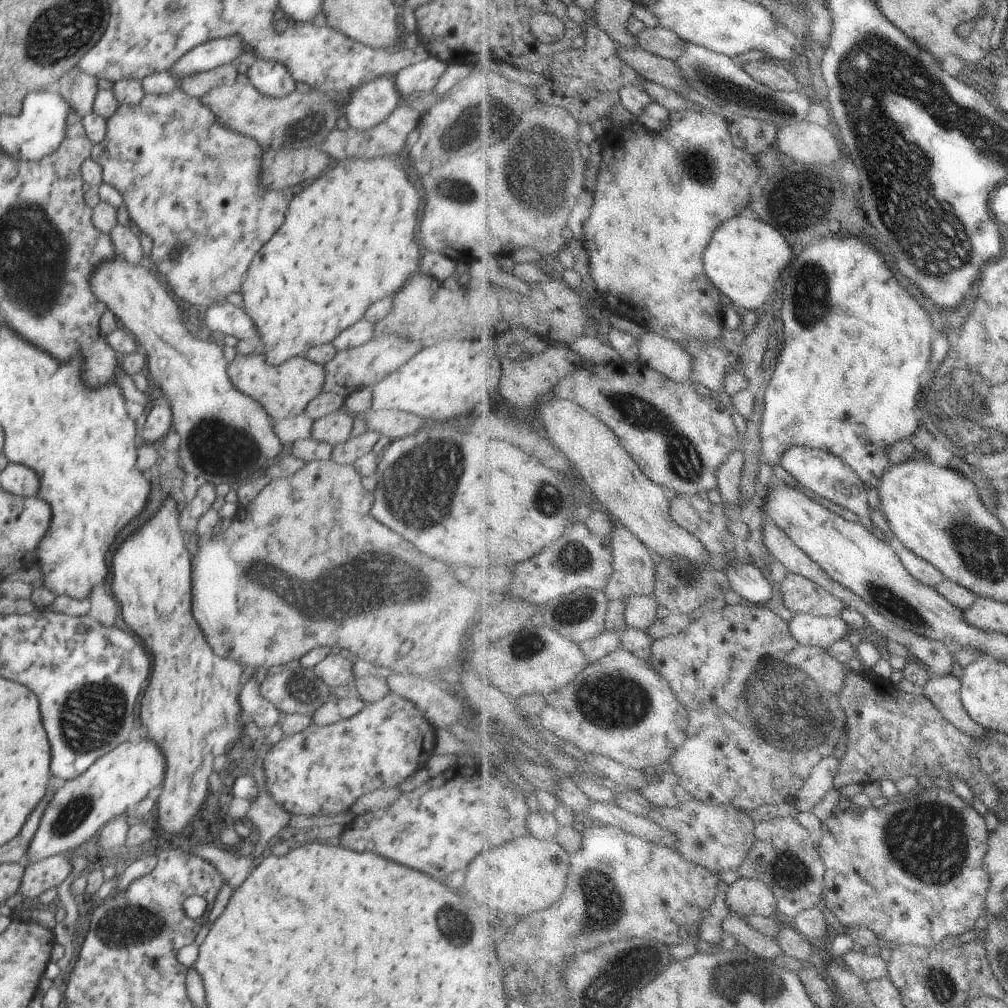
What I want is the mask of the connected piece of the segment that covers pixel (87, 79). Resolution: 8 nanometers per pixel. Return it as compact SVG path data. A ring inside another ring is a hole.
M76 65L62 76L56 86L59 94L74 108L80 117L93 112L93 104L98 92L98 78L82 72Z

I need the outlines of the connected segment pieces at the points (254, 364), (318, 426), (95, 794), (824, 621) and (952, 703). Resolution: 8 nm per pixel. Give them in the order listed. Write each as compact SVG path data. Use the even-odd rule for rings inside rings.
M261 351L246 354L246 356L236 354L234 360L228 364L228 376L241 394L246 394L260 402L274 422L302 414L304 408L323 393L322 388L324 388L324 380L326 380L324 365L304 360L304 356L290 358L280 366L270 366ZM234 372L244 374L242 380ZM246 376L250 378L250 382L246 380Z
M346 408L330 416L321 417L314 421L311 438L332 446L347 442L351 436L354 418Z
M140 740L138 744L122 742L114 750L110 750L102 758L98 758L81 776L64 781L64 786L56 791L54 798L50 800L50 804L46 806L46 810L42 814L40 826L28 846L25 864L40 862L53 855L67 854L70 850L84 844L95 833L100 832L110 820L132 811L148 797L150 790L162 784L164 768L166 768L164 756L156 748L156 744L152 744L150 740Z
M797 614L790 629L794 637L804 645L822 646L828 650L849 636L852 631L848 622L839 616Z
M946 674L942 677L932 677L924 686L924 696L934 704L950 720L956 728L966 732L968 736L980 739L986 728L976 724L966 712L960 697L961 680Z

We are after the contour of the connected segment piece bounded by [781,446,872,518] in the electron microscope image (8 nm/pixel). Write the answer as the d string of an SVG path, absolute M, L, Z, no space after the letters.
M800 446L792 448L784 454L781 466L789 471L805 488L817 495L851 509L860 518L870 517L870 502L868 502L868 488L860 474L844 462L840 456L832 454L830 450Z

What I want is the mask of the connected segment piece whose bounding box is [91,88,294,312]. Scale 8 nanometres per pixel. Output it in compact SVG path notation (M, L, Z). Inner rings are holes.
M175 89L173 92L166 94L144 94L144 97L136 106L126 106L122 104L118 110L107 119L107 132L106 138L100 142L100 144L93 144L91 158L103 171L103 183L116 188L123 198L123 205L125 205L130 220L136 223L136 226L146 236L150 236L152 240L152 251L150 258L156 264L158 268L158 274L166 274L166 270L170 272L168 282L172 289L170 292L176 294L178 286L180 284L188 284L192 286L192 292L194 294L178 294L182 296L182 302L190 302L190 308L196 308L204 312L212 305L225 301L228 295L233 292L241 293L242 282L245 280L248 268L254 259L254 256L260 251L260 248L267 244L272 236L275 236L276 232L282 228L284 224L287 209L290 202L294 198L294 194L291 188L285 190L268 190L260 184L260 172L262 172L262 162L264 162L264 152L258 144L258 140L252 136L244 136L244 134L238 134L236 130L230 130L226 126L222 126L218 122L218 118L208 109L206 104L202 104L196 97L190 97L185 94L184 91ZM174 249L180 249L179 252L173 254Z

